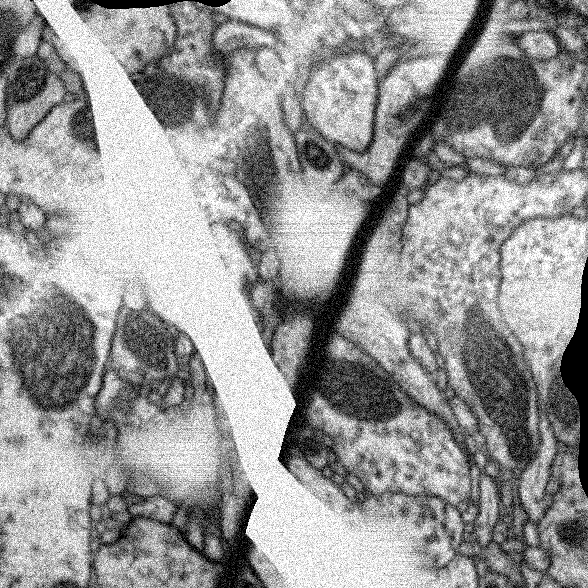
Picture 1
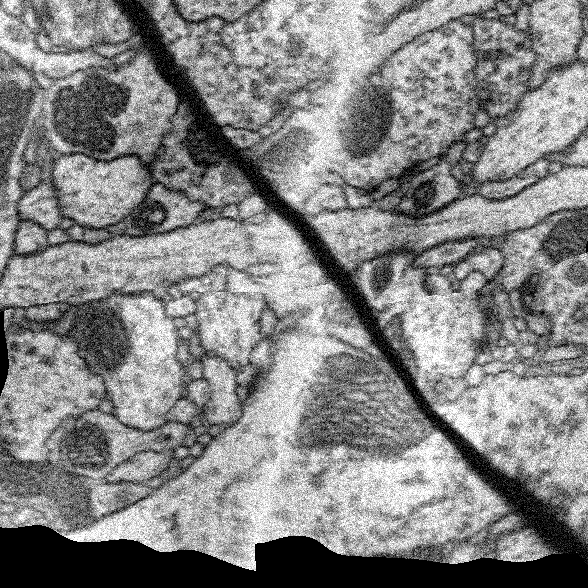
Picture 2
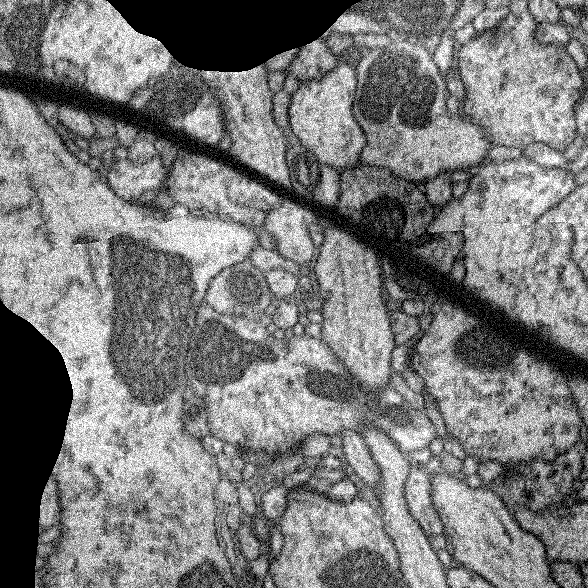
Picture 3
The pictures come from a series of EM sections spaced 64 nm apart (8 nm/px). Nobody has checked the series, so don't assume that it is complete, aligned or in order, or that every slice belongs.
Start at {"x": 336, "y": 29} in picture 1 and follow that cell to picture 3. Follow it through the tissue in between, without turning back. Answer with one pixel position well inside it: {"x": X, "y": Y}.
{"x": 337, "y": 44}

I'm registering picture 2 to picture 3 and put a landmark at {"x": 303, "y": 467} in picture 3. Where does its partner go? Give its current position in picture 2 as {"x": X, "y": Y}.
{"x": 508, "y": 290}

